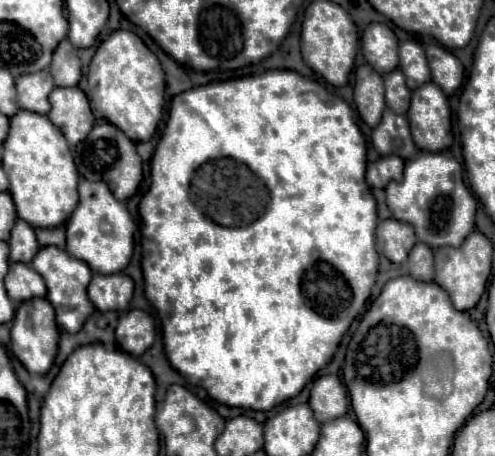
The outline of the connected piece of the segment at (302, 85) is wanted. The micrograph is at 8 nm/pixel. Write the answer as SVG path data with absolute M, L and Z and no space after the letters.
M268 70L256 76L246 76L246 78L238 78L238 80L226 80L226 82L216 82L216 84L206 84L206 86L198 86L192 90L186 90L178 96L172 98L172 106L170 106L170 118L166 122L166 130L156 146L156 152L152 156L152 164L150 164L150 190L146 192L146 196L140 202L140 216L142 216L142 272L144 272L144 292L148 302L158 310L158 318L162 322L162 330L164 330L164 350L166 356L170 360L170 364L194 386L202 386L208 390L208 394L218 400L220 404L226 406L236 406L236 408L243 408L248 410L272 410L274 406L294 398L304 386L306 382L320 370L324 368L334 352L340 346L342 336L346 334L346 330L350 328L352 320L364 310L366 300L372 294L372 284L376 282L378 276L378 252L376 252L376 224L378 224L378 210L376 210L376 200L366 180L364 180L364 172L366 172L366 142L364 136L358 128L358 124L354 122L354 110L350 108L350 104L346 100L342 100L340 96L330 94L322 84L304 78L302 74L294 72L294 70Z

